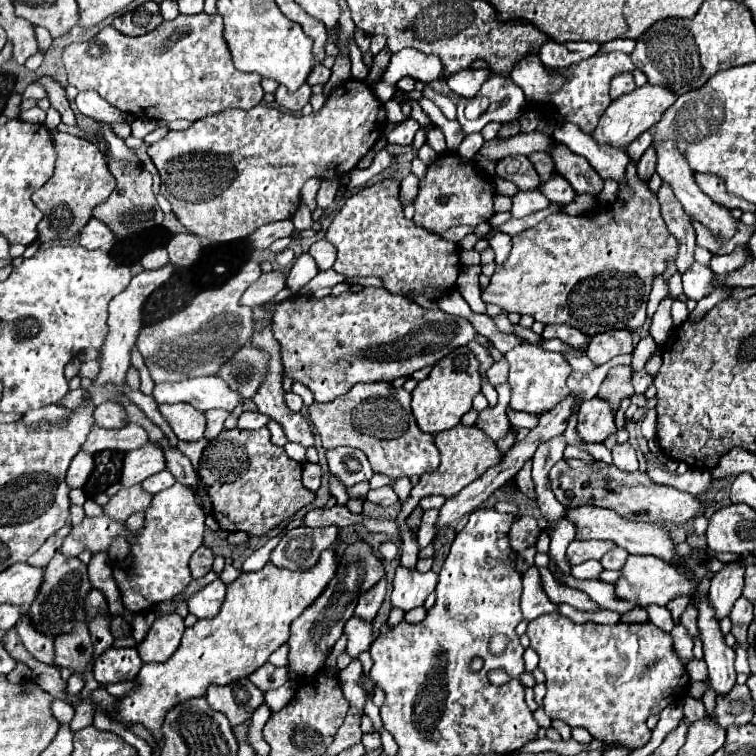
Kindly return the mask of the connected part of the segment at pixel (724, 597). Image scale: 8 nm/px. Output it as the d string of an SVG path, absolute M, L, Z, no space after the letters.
M731 561L723 565L719 573L713 575L709 587L709 601L715 607L717 619L727 617L731 607L739 599L743 589L743 573L745 573L745 565L741 561Z

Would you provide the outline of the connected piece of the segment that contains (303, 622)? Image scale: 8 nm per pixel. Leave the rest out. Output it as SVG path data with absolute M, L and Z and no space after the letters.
M365 539L353 541L351 545L345 547L335 577L329 581L325 591L315 599L315 603L311 607L307 607L303 611L303 615L299 615L291 623L291 637L287 643L291 647L291 651L289 651L289 675L293 679L301 677L303 673L311 675L325 665L325 651L329 649L329 645L333 645L341 637L347 619L353 615L353 611L357 607L359 595L365 593L367 589L371 589L383 575L385 575L383 563L373 553L371 545Z

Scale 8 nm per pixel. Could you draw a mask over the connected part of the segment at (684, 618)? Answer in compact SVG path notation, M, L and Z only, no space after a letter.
M689 603L687 609L681 613L679 623L689 629L689 633L691 633L693 639L699 639L699 631L697 631L697 609L695 609L691 603Z

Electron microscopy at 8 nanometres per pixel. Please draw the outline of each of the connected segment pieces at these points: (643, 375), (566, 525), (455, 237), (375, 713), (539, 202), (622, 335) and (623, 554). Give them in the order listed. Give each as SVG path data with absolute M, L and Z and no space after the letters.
M643 367L641 371L633 371L633 373L631 373L631 383L633 383L633 387L635 387L635 393L645 393L647 387L653 383L653 375L649 375L649 373L645 371L645 367Z
M565 517L561 519L561 523L553 525L551 527L551 549L549 549L549 555L555 559L555 563L559 565L559 571L563 575L569 575L569 563L565 559L565 549L567 545L575 539L575 525Z
M463 225L448 229L440 233L440 236L442 236L446 240L458 243L459 241L461 241L461 239L463 239L463 237L465 237L465 235L468 235L473 232L473 227Z
M369 697L369 699L365 701L365 705L363 705L363 713L365 713L367 717L371 717L371 721L373 721L373 725L375 725L377 731L383 727L383 721L381 721L381 715L379 715L379 707L373 703L371 697Z
M519 191L515 197L513 197L513 209L511 209L511 215L513 217L525 217L525 215L531 215L535 211L541 211L541 209L547 209L549 207L549 201L545 199L545 195L541 191Z
M605 331L591 337L585 353L595 365L603 365L611 361L615 355L631 353L631 351L633 351L633 343L629 331Z
M613 547L611 551L607 551L607 555L601 559L601 565L603 565L603 569L621 569L623 565L625 565L625 561L627 561L627 551L625 549L621 549L621 547Z

